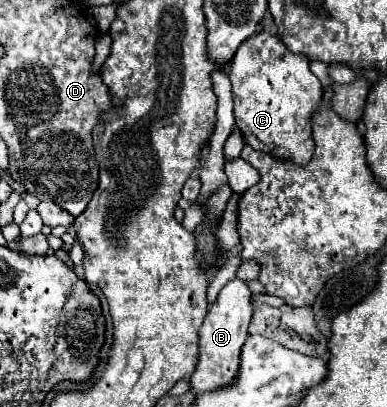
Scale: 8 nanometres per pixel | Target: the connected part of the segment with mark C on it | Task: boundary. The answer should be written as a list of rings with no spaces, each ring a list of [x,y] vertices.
[[[257,32],[239,46],[231,60],[229,78],[235,94],[235,122],[247,144],[277,158],[305,164],[313,154],[311,116],[321,104],[321,82],[309,70],[309,58],[293,54],[275,34]]]

